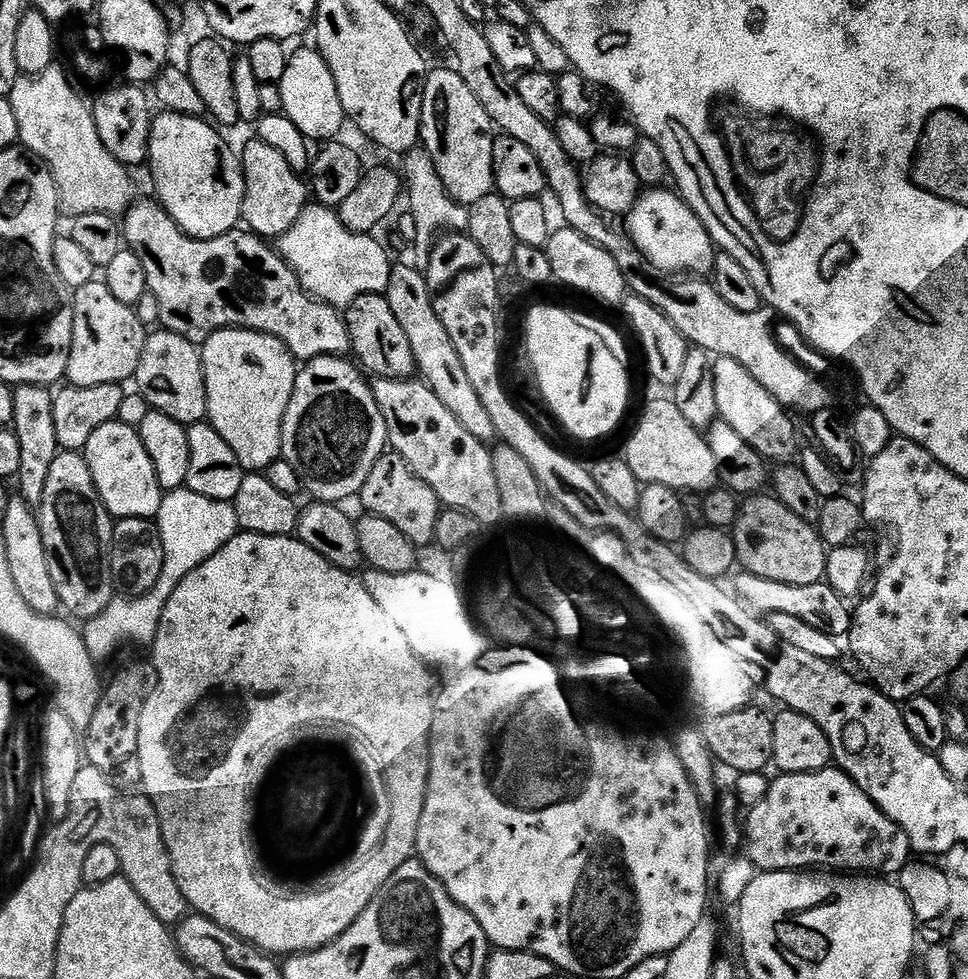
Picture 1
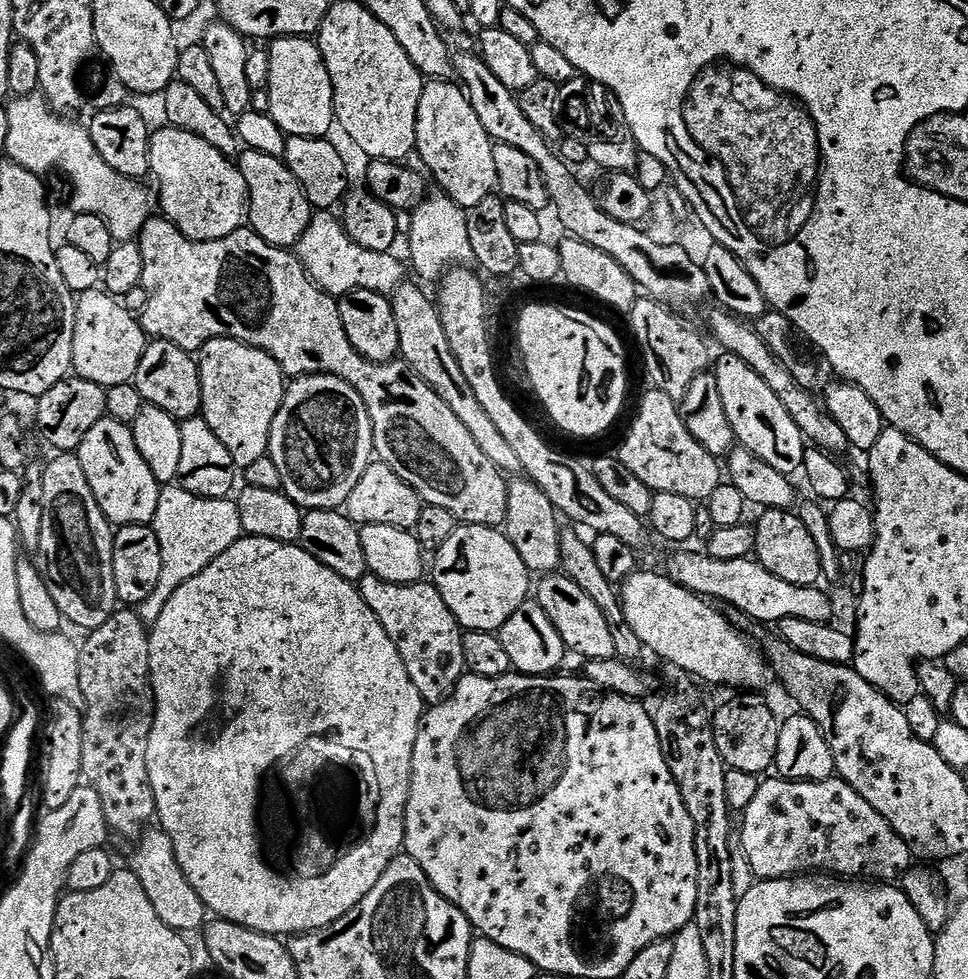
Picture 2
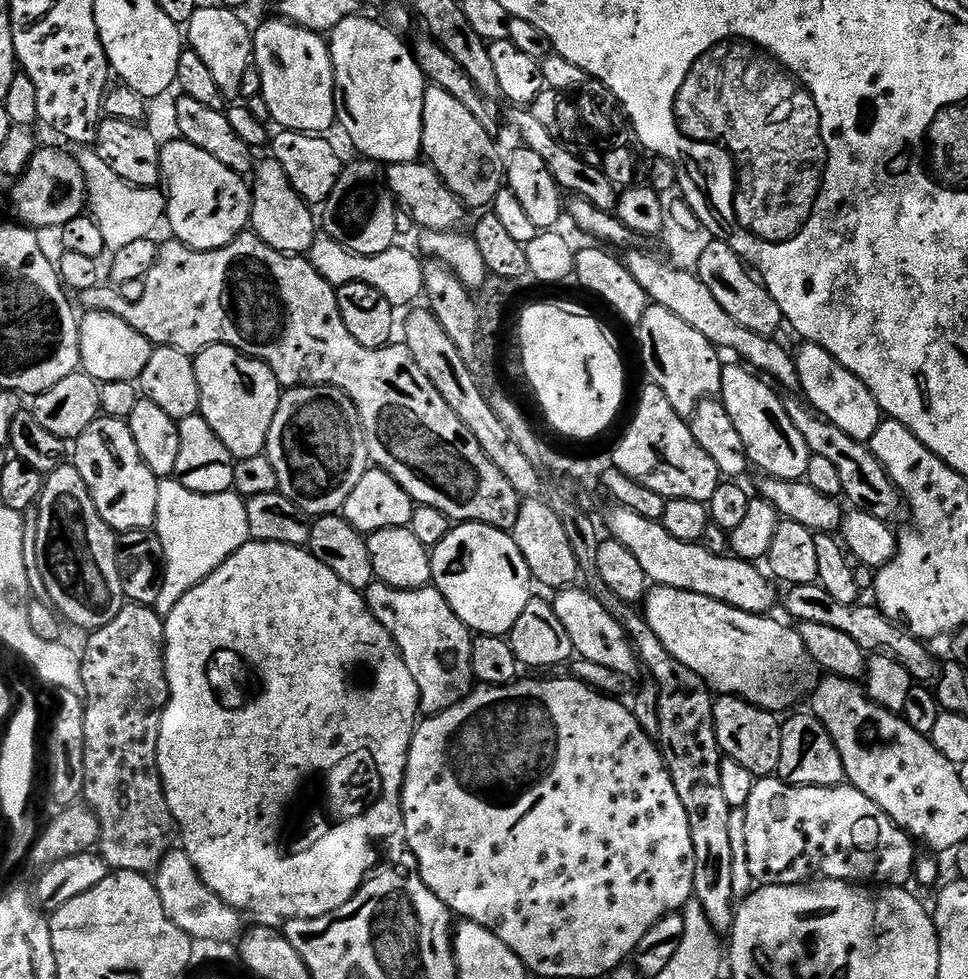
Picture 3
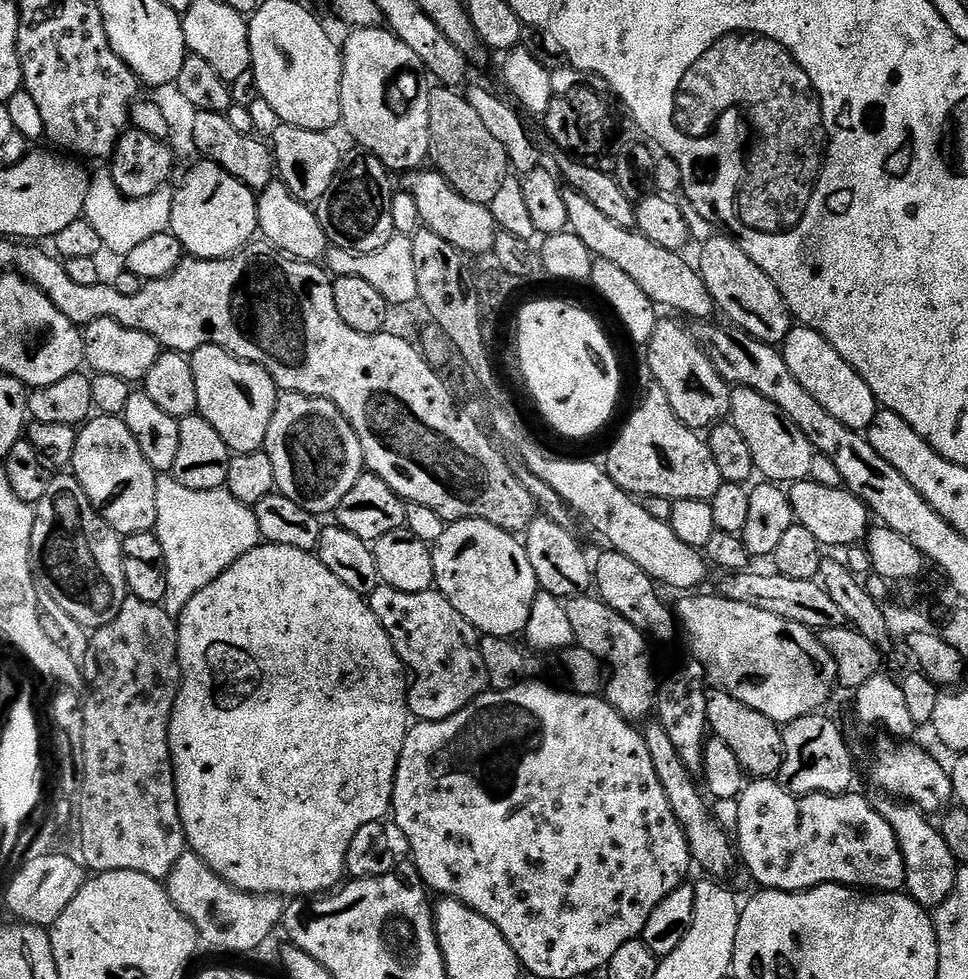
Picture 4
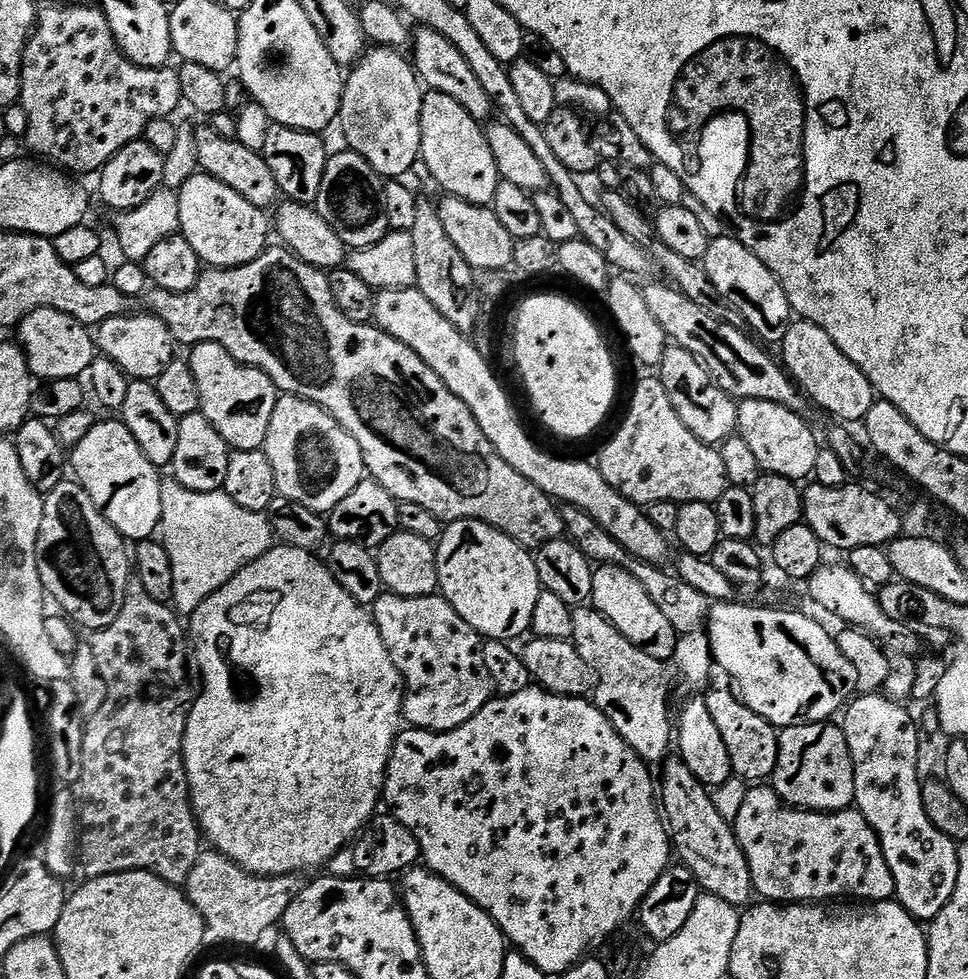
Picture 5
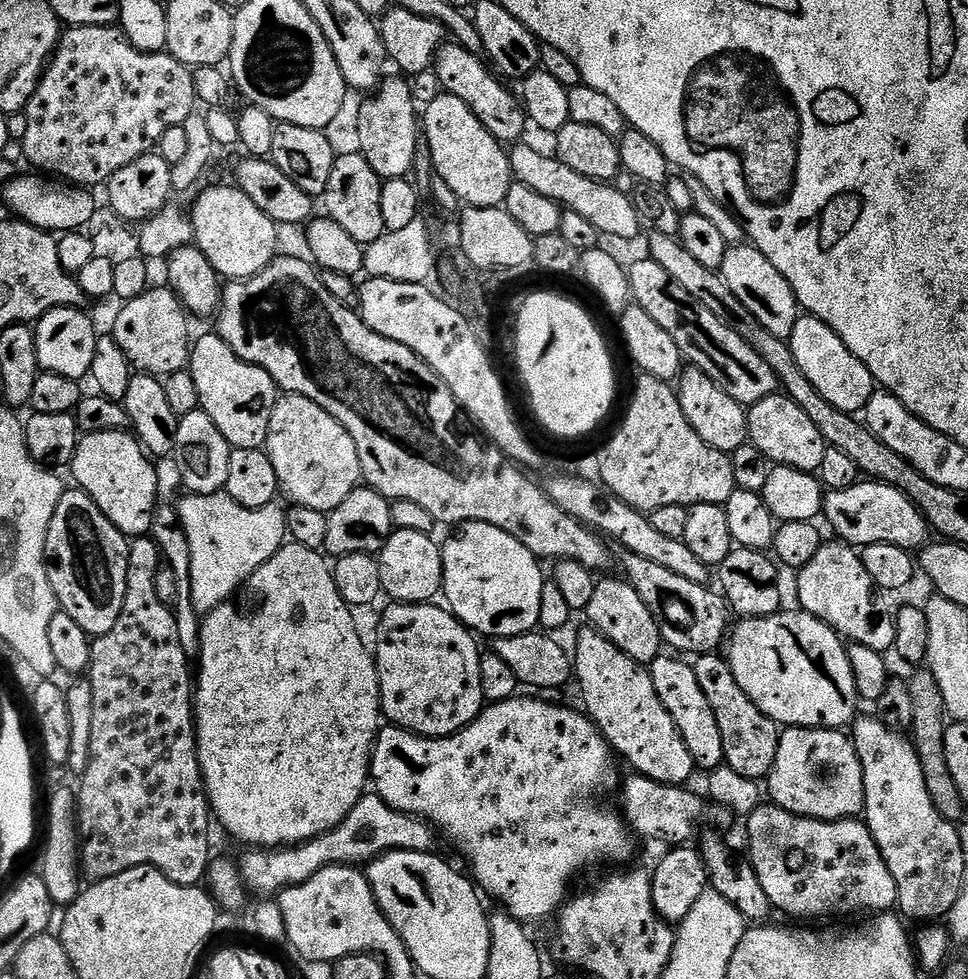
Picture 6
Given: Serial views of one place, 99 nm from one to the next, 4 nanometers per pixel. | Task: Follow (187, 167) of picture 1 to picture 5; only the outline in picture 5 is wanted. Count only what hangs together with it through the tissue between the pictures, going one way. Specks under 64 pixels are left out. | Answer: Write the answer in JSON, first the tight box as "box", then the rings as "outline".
{"box":[178,174,270,268],"outline":[[[195,174],[178,191],[179,235],[194,246],[194,254],[208,268],[237,268],[261,256],[270,244],[270,220],[264,216],[242,194],[213,176]]]}

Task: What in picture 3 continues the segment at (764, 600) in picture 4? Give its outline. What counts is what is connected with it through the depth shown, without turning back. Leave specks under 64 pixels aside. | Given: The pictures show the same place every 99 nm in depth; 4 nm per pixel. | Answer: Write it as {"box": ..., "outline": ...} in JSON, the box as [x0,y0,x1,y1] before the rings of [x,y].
{"box":[782,582,942,682],"outline":[[[818,582],[815,584],[793,584],[787,589],[788,593],[783,593],[782,608],[793,616],[796,622],[819,622],[822,626],[834,626],[834,630],[842,630],[846,634],[850,634],[850,638],[854,638],[854,642],[858,642],[858,646],[864,648],[865,653],[876,654],[880,653],[885,656],[890,656],[892,659],[899,662],[903,668],[908,669],[909,676],[916,682],[935,681],[942,671],[941,661],[936,661],[936,656],[927,648],[925,641],[919,636],[913,636],[908,631],[907,627],[901,626],[895,620],[889,620],[879,607],[873,606],[871,603],[854,603],[847,604],[846,602],[838,602],[838,598],[834,598],[834,594],[830,594]]]}

